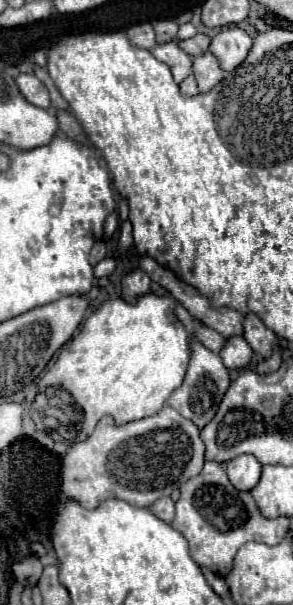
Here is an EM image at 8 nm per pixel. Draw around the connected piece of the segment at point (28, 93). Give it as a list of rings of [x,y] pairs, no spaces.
[[[20,74],[16,78],[16,84],[18,84],[20,92],[24,94],[24,98],[28,102],[32,102],[34,106],[40,106],[40,108],[50,108],[48,90],[46,90],[46,86],[34,74]]]

